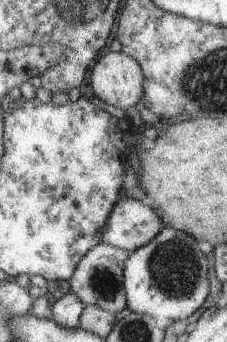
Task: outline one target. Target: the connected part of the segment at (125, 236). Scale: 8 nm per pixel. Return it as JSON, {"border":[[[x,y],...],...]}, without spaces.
{"border":[[[126,197],[111,210],[101,241],[128,252],[147,245],[165,227],[161,216],[140,199]]]}

